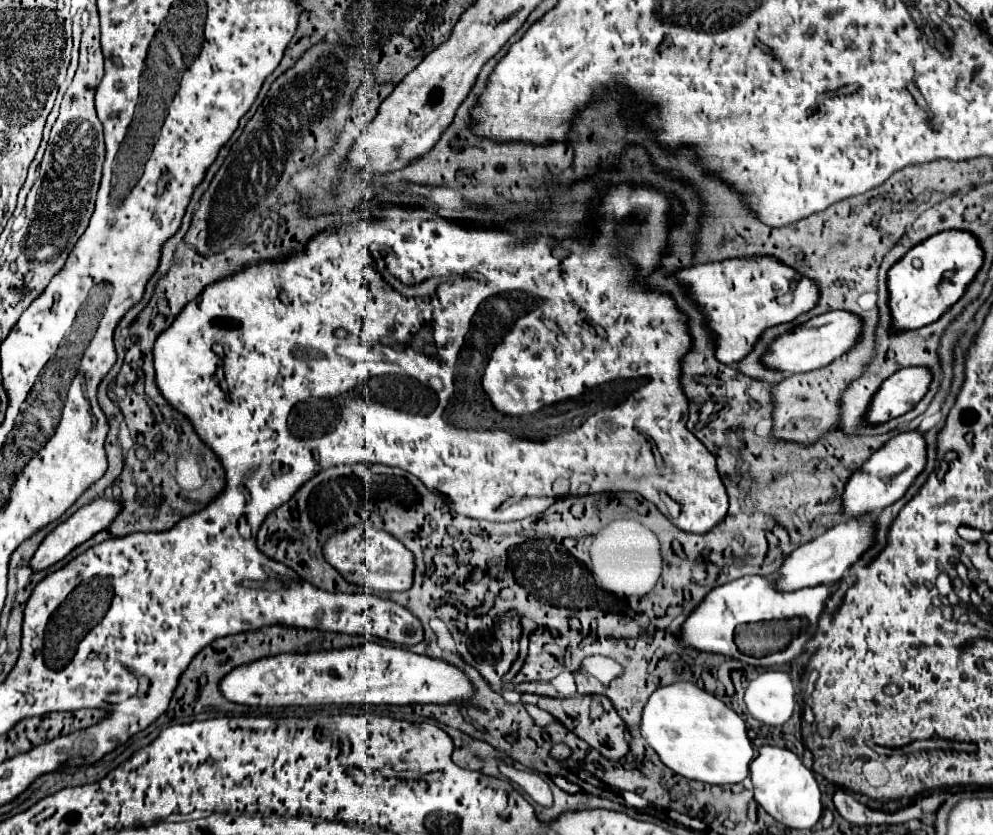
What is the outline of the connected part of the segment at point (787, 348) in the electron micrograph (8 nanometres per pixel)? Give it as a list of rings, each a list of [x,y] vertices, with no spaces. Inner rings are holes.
[[[829,311],[825,315],[813,317],[805,325],[799,325],[791,333],[779,337],[769,347],[769,353],[763,357],[763,363],[771,369],[779,369],[779,371],[789,373],[789,375],[821,369],[821,367],[833,363],[837,357],[849,353],[849,349],[853,349],[853,345],[857,345],[861,341],[863,327],[865,327],[865,321],[857,313]]]

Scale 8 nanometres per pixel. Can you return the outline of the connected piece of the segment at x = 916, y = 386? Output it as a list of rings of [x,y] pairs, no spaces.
[[[905,367],[893,373],[875,393],[867,419],[871,423],[883,423],[911,411],[925,397],[931,381],[931,369]]]

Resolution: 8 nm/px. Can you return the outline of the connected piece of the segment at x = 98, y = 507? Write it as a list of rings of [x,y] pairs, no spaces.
[[[97,499],[97,501],[93,501],[93,503],[89,503],[89,505],[85,505],[85,507],[81,507],[77,513],[73,513],[67,521],[63,521],[63,523],[59,523],[45,539],[43,539],[43,543],[39,545],[39,549],[37,549],[37,553],[33,555],[33,559],[31,559],[31,569],[33,571],[41,571],[41,569],[47,569],[47,567],[51,567],[53,563],[57,563],[57,561],[61,561],[71,549],[75,549],[77,545],[81,545],[81,543],[85,543],[87,539],[91,539],[95,533],[99,533],[101,529],[107,529],[109,527],[109,523],[117,517],[117,513],[119,513],[119,503],[117,501],[109,501],[109,499]]]

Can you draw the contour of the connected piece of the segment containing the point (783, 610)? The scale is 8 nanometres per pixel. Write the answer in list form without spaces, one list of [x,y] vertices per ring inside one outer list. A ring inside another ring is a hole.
[[[747,575],[741,579],[735,579],[731,583],[725,583],[721,587],[715,587],[703,603],[689,615],[689,619],[683,623],[681,629],[681,641],[687,647],[707,651],[707,653],[721,653],[733,659],[739,659],[747,665],[755,667],[783,667],[789,665],[795,657],[799,657],[805,649],[805,643],[815,637],[817,623],[821,619],[821,613],[825,609],[825,603],[829,597],[837,591],[837,585],[815,585],[809,589],[799,589],[793,593],[785,593],[777,589],[775,577],[761,577],[761,575]],[[769,619],[779,619],[787,621],[785,631],[793,629],[789,641],[783,641],[783,649],[777,653],[771,653],[767,657],[755,659],[739,653],[739,649],[733,645],[733,631],[741,623],[751,623],[751,621],[769,621]]]

